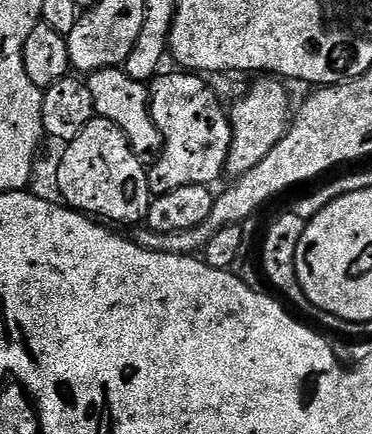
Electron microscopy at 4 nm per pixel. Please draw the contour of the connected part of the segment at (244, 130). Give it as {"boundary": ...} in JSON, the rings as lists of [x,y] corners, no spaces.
{"boundary":[[[262,75],[250,85],[250,90],[233,106],[229,106],[230,126],[232,127],[232,147],[228,151],[226,173],[231,178],[243,177],[290,129],[292,120],[292,105],[290,109],[290,93],[285,89],[283,82],[274,75]]]}

